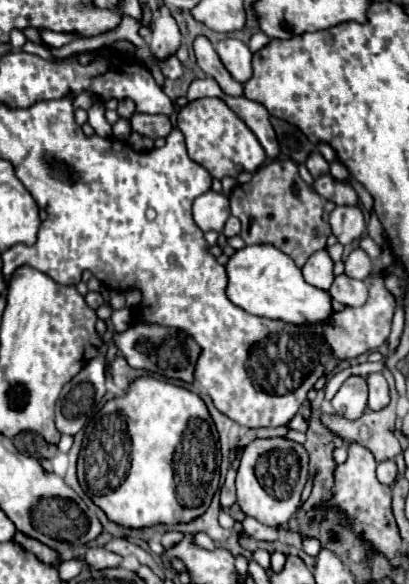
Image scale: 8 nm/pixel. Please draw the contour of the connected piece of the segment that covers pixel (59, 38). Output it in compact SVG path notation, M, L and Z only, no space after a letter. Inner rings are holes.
M40 29L40 37L50 47L62 47L62 45L78 39L78 33L54 33L50 29Z

